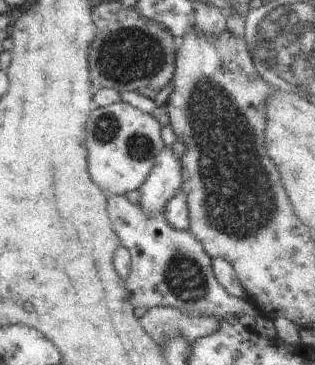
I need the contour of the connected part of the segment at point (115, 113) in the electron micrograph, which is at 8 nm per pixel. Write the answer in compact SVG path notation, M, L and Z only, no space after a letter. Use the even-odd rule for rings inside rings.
M122 101L91 111L85 129L89 173L95 185L104 193L123 196L139 189L151 173L155 159L165 149L161 127L153 115Z

